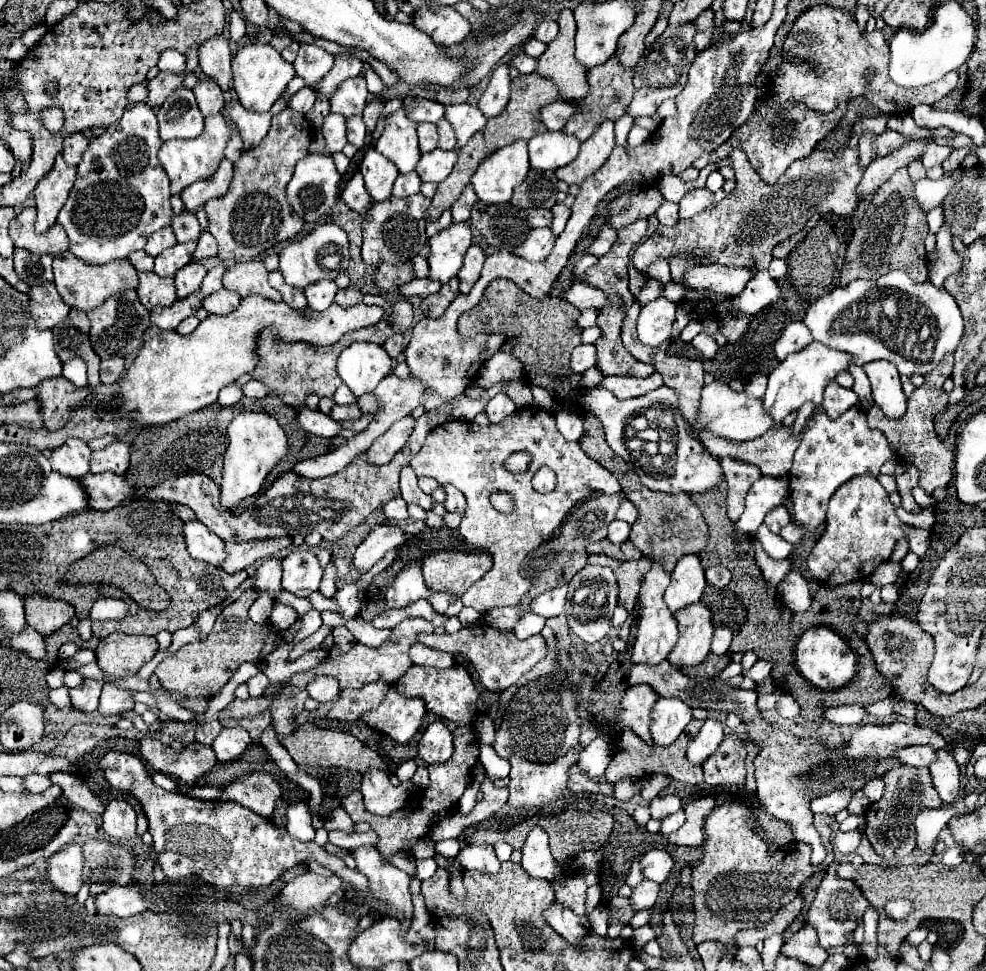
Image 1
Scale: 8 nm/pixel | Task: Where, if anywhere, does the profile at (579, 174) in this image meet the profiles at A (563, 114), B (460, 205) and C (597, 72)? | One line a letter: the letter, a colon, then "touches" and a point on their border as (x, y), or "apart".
A: apart
B: apart
C: touches (598, 127)

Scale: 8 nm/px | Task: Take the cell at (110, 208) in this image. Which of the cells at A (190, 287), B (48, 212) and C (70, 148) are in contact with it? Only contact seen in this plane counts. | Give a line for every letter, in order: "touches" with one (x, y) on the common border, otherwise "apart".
A: apart
B: touches (68, 195)
C: touches (84, 151)

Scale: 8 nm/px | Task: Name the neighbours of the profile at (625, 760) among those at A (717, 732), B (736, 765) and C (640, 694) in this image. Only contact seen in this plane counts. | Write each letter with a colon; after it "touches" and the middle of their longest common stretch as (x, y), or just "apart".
A: touches (687, 746)
B: touches (702, 774)
C: touches (637, 735)

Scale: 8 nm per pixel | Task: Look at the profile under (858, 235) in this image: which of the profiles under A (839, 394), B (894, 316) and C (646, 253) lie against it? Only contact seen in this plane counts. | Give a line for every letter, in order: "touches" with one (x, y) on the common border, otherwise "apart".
A: apart
B: touches (882, 275)
C: touches (856, 209)

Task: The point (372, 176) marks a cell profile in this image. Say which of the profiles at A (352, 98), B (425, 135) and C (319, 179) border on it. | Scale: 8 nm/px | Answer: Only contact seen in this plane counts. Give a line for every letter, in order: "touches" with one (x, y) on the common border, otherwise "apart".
A: apart
B: apart
C: apart

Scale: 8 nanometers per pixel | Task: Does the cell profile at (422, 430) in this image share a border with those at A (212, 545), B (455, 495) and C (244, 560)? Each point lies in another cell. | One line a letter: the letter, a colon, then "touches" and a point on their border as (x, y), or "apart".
A: touches (209, 530)
B: apart
C: touches (258, 539)

